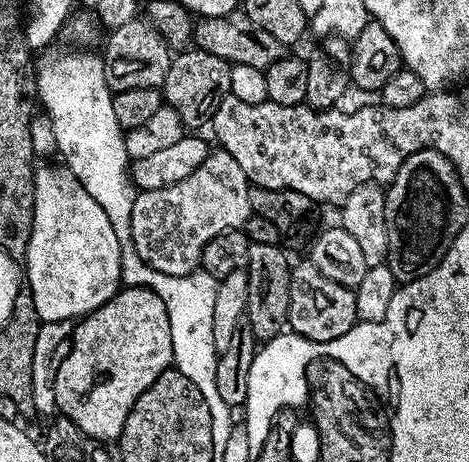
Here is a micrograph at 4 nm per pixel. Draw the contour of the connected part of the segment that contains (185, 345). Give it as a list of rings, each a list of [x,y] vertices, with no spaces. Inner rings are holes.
[[[73,52],[70,56],[61,56],[58,60],[53,60],[50,64],[45,64],[36,73],[37,95],[40,103],[45,103],[44,111],[49,117],[55,130],[55,142],[57,152],[62,156],[64,167],[75,174],[75,178],[103,206],[107,218],[111,218],[111,226],[115,226],[115,234],[121,243],[121,283],[127,288],[149,288],[152,292],[157,292],[165,299],[167,306],[167,318],[171,322],[171,350],[173,351],[173,364],[176,371],[182,372],[191,382],[195,382],[195,387],[199,389],[199,394],[203,394],[203,402],[211,410],[211,438],[214,445],[220,446],[227,442],[227,434],[233,429],[235,417],[231,413],[231,405],[223,402],[219,398],[217,389],[217,358],[219,353],[215,348],[214,341],[214,305],[218,277],[204,270],[192,272],[190,276],[168,276],[159,270],[155,270],[151,265],[139,258],[139,254],[133,245],[131,238],[131,210],[133,209],[133,199],[138,194],[130,172],[130,158],[125,146],[125,132],[119,126],[119,121],[115,119],[115,106],[113,105],[113,93],[109,89],[109,83],[105,77],[105,62],[100,55],[93,52]]]

